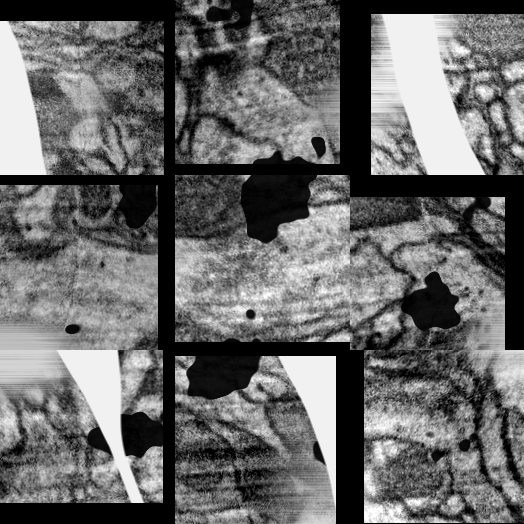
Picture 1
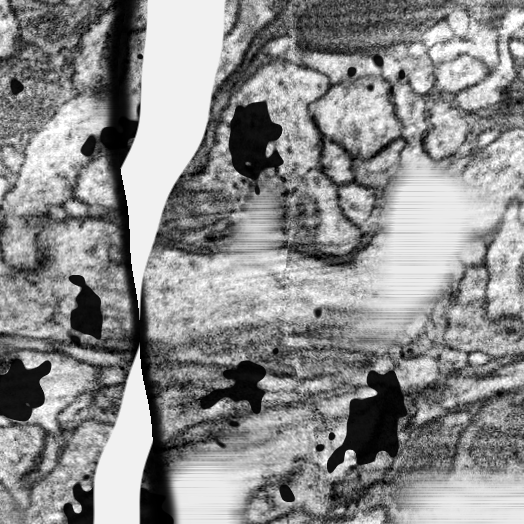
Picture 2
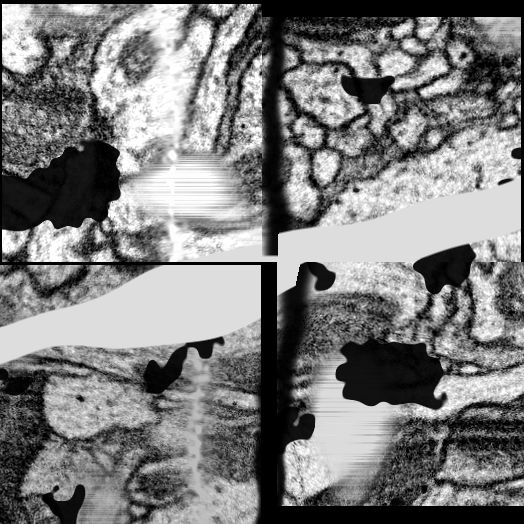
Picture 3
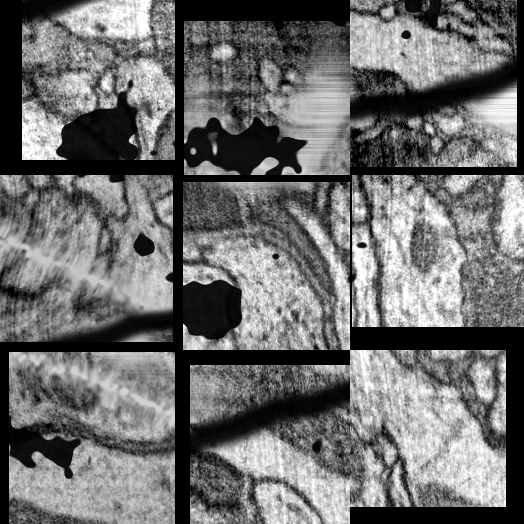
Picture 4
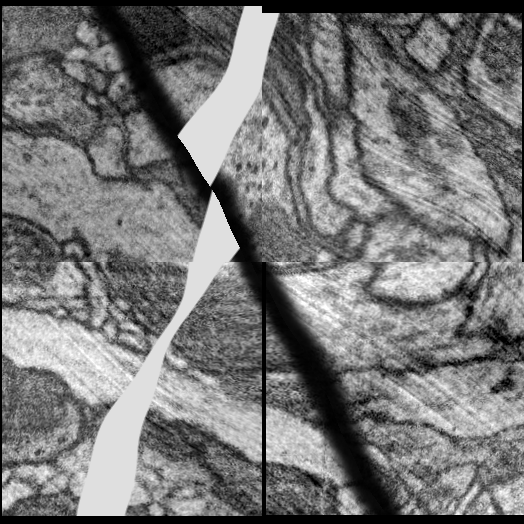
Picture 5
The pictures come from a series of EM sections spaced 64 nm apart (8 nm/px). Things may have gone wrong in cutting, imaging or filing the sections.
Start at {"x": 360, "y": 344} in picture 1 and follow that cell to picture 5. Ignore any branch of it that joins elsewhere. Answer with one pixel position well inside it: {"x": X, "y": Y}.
{"x": 146, "y": 144}

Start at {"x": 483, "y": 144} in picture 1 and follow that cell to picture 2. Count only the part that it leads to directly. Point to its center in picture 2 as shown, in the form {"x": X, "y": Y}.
{"x": 449, "y": 130}

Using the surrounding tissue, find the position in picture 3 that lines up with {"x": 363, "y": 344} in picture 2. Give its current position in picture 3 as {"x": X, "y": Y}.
{"x": 324, "y": 342}

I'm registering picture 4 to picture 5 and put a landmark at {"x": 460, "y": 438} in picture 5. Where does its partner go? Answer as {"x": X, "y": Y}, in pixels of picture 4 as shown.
{"x": 82, "y": 42}

